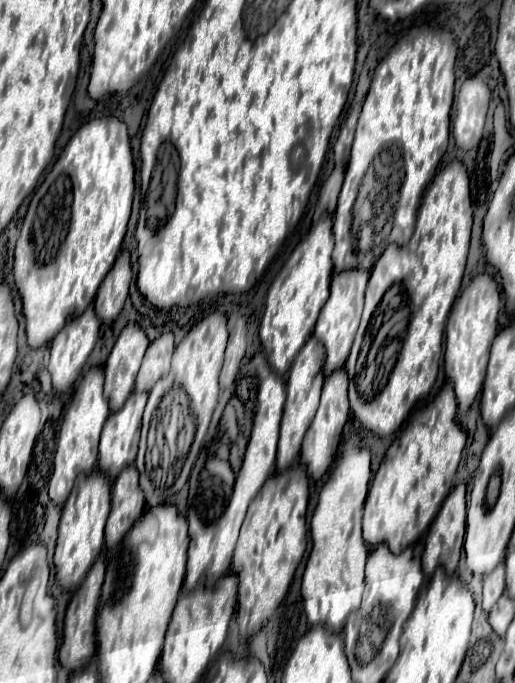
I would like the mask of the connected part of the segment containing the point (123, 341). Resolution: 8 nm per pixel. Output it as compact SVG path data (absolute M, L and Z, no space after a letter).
M128 325L120 333L104 367L106 391L110 397L112 411L118 411L126 403L128 395L132 393L148 343L150 341L146 333L138 325Z

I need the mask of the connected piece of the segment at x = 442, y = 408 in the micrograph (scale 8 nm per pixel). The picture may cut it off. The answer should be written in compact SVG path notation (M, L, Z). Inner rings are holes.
M452 385L446 387L436 395L436 399L424 407L422 411L414 413L406 425L406 429L398 435L398 439L390 445L374 483L370 485L370 493L364 507L364 541L366 545L380 545L386 543L390 551L402 551L413 545L419 537L427 531L440 509L440 503L452 489L452 479L456 475L462 449L466 443L466 433L458 427L456 421L456 397Z

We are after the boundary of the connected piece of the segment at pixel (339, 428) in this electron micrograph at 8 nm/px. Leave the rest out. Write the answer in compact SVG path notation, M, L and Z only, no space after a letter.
M340 369L340 371L334 371L326 383L324 383L324 389L322 389L322 399L320 399L320 407L318 407L318 413L304 437L304 443L302 443L302 453L300 453L300 461L302 465L306 467L308 471L308 477L312 477L314 481L320 481L330 465L334 463L336 459L336 453L338 453L338 447L340 447L340 441L342 441L342 431L344 431L344 425L348 423L350 419L350 403L348 403L348 377L346 377L346 371Z

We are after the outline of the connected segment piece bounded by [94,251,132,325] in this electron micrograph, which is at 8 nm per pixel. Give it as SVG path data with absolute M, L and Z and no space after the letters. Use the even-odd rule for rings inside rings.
M122 251L120 257L116 259L114 267L106 275L106 279L96 295L96 301L94 301L94 309L96 309L96 315L100 317L100 321L104 321L108 325L112 325L116 321L116 317L120 315L124 301L128 297L130 281L132 281L130 257L126 251Z

